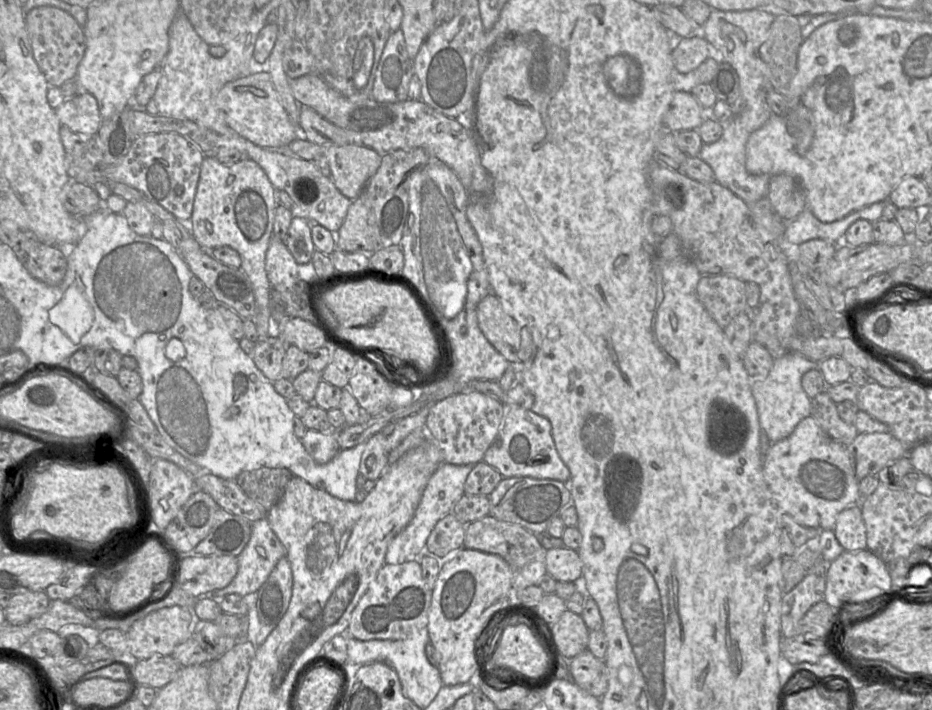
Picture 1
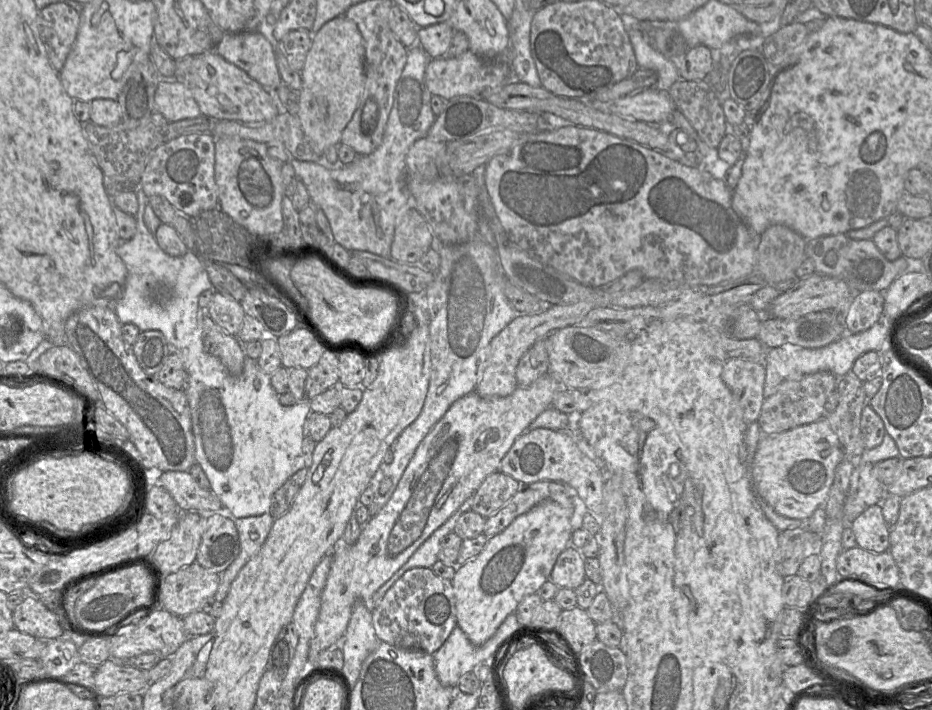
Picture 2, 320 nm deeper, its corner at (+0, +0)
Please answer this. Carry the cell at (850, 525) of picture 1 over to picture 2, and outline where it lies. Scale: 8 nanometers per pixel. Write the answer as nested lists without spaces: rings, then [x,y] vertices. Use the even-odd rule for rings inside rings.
[[[881,504],[868,507],[849,526],[857,546],[874,553],[889,550],[890,527],[884,520]]]

